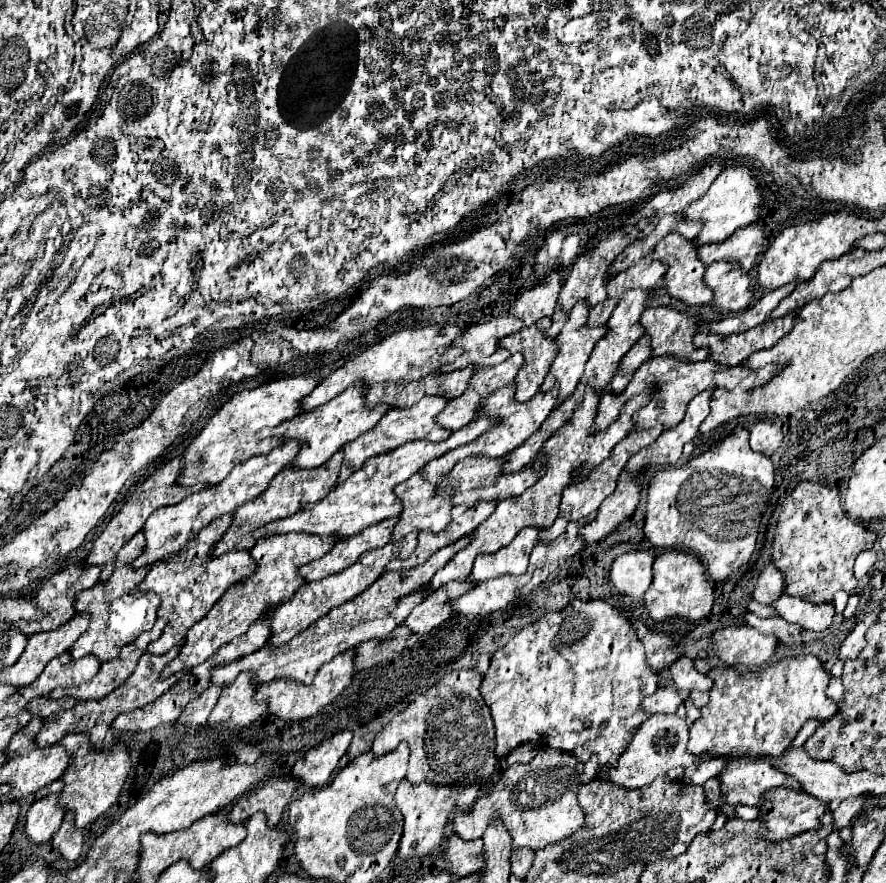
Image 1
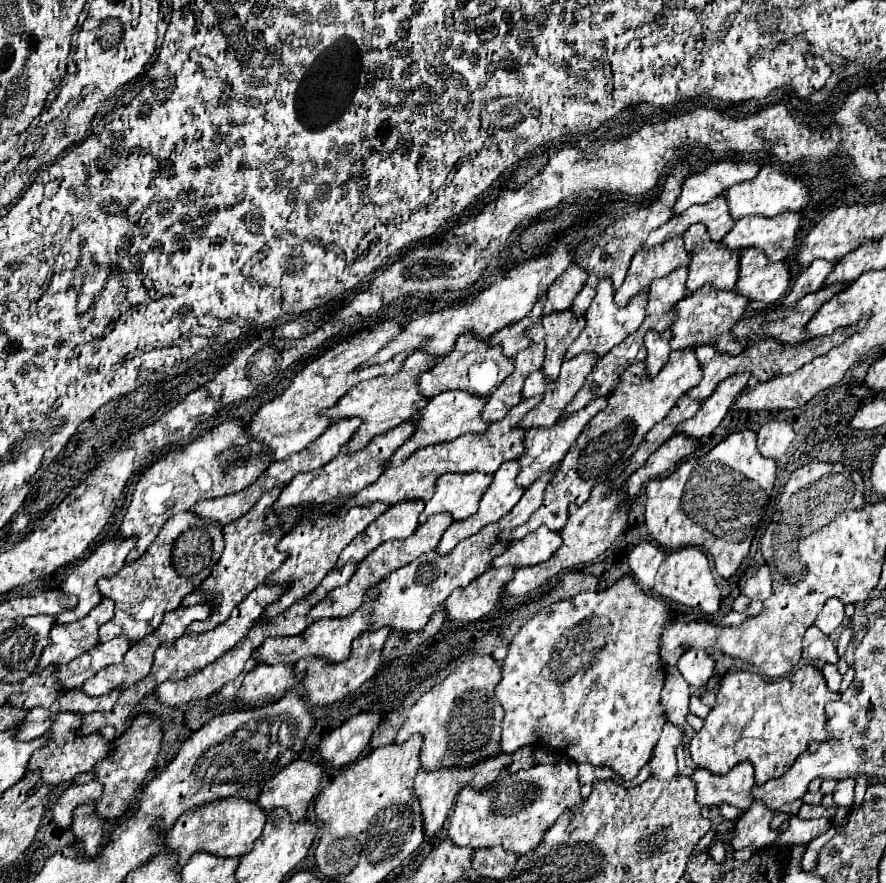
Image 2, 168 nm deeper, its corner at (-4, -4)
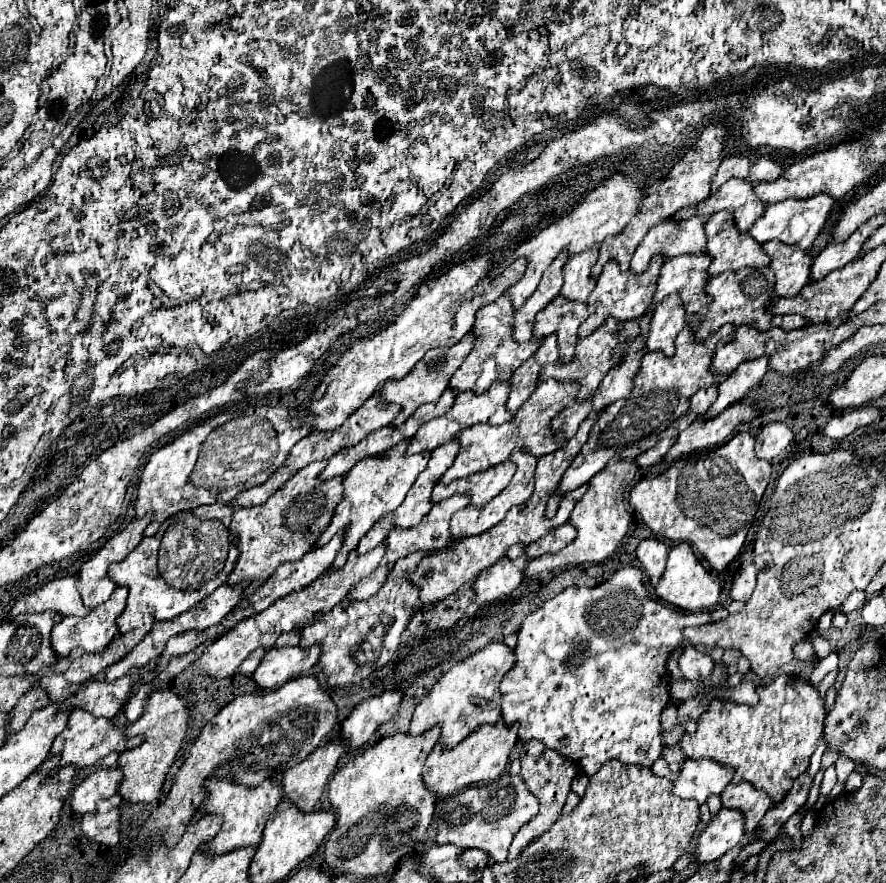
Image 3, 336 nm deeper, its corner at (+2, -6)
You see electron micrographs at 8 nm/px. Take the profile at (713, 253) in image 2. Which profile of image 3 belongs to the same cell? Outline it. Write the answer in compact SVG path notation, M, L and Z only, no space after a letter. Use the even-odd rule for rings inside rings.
M719 211L705 223L707 247L705 255L713 257L707 267L707 275L715 277L721 273L735 273L739 269L763 269L767 267L767 255L759 243L751 241L749 235L737 233L731 211Z

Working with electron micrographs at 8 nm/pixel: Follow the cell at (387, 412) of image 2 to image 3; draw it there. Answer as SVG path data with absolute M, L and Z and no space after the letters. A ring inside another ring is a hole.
M465 335L459 343L451 345L451 347L437 347L437 349L431 349L427 351L427 355L409 371L407 377L399 379L399 381L391 381L387 385L383 385L377 393L379 397L385 401L385 403L395 403L401 407L399 415L393 419L391 427L399 427L403 423L403 419L411 417L413 411L417 407L421 407L423 403L437 403L439 397L443 395L443 391L447 389L447 379L459 369L459 365L463 363L467 351L471 351L473 347L473 335Z

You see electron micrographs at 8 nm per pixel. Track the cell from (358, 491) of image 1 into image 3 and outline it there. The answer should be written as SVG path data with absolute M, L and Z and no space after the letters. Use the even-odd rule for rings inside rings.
M547 379L537 385L537 389L517 409L517 413L513 415L511 421L507 421L503 425L495 425L495 427L483 423L479 427L467 427L465 431L457 433L453 441L459 443L459 453L457 453L453 465L439 477L437 483L451 483L455 479L463 479L467 475L485 471L487 467L495 467L495 465L507 461L515 447L525 453L531 453L535 457L541 457L545 453L551 453L551 451L563 447L565 439L551 439L549 423L569 401L575 399L575 395L577 395L575 383L559 383L555 379Z

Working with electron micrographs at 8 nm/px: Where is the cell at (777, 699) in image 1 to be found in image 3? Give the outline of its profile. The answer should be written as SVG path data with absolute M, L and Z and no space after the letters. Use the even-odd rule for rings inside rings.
M779 675L771 685L759 687L757 705L737 705L729 699L711 701L709 709L699 717L695 735L683 735L681 751L691 759L713 759L725 767L735 767L735 783L747 781L759 791L765 791L771 799L781 801L793 784L793 779L804 773L810 763L811 755L821 739L823 731L825 701L819 697L819 691L805 681L803 677L791 679L789 675Z

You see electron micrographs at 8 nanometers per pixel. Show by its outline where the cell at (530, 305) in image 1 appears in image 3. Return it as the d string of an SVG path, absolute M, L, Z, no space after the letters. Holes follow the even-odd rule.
M597 249L595 251L585 251L575 257L571 257L565 267L563 267L563 287L559 295L569 301L585 303L589 293L595 287L595 281L589 279L591 267L597 261Z

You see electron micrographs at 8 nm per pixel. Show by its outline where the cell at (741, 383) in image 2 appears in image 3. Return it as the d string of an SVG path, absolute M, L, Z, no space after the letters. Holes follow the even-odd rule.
M759 357L753 361L741 363L735 371L731 371L727 375L727 379L723 383L719 383L717 401L709 407L709 411L703 415L703 419L713 419L719 413L723 413L727 407L731 407L733 403L741 401L747 395L747 391L763 379L765 371L767 371L767 357Z

